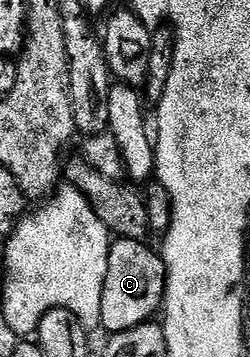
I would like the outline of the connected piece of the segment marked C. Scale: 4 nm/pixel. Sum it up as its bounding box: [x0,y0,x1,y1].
[100,238,168,334]

